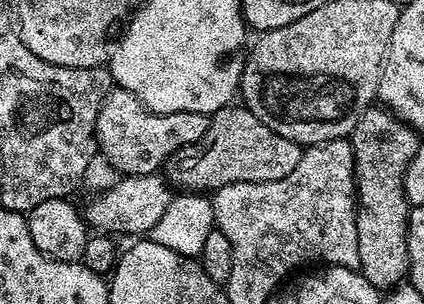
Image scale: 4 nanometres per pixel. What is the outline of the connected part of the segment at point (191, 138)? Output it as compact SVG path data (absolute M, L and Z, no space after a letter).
M113 87L108 90L102 103L102 111L98 111L96 124L96 148L99 156L111 163L116 172L125 177L141 177L147 173L156 173L180 149L188 145L197 145L206 135L209 118L202 113L152 113L130 91Z

